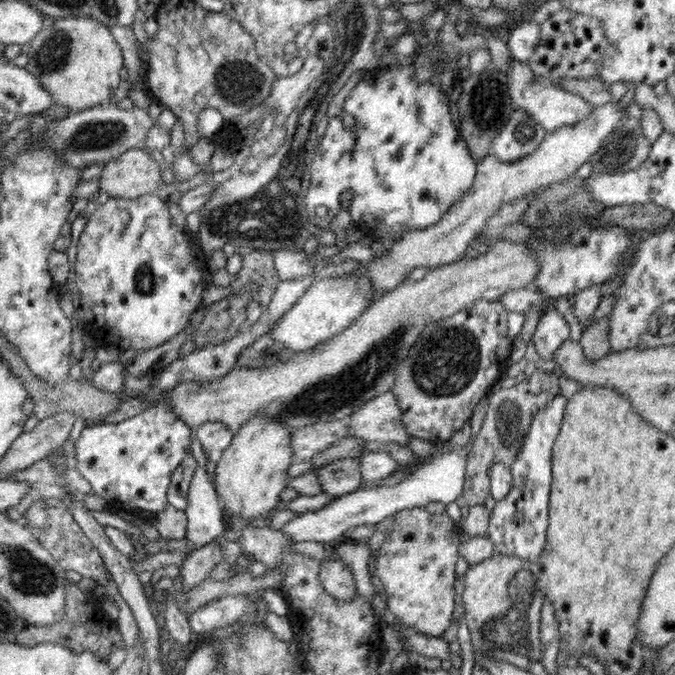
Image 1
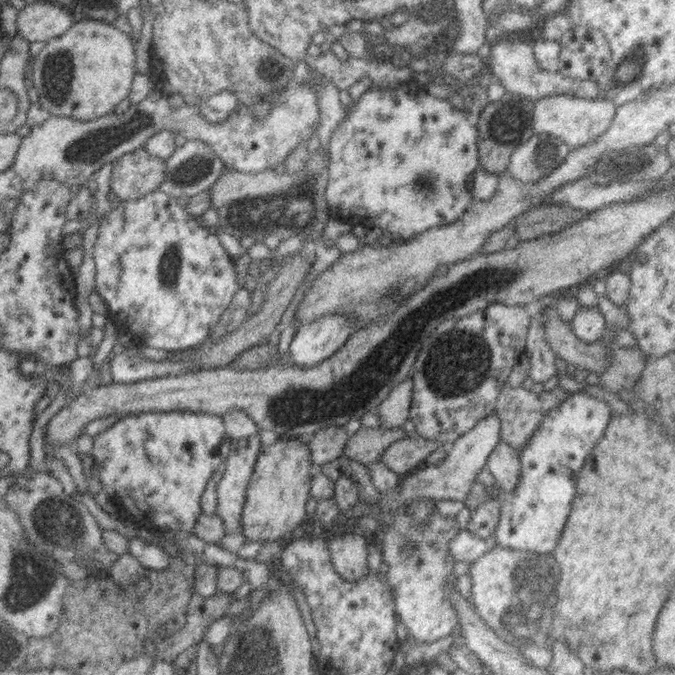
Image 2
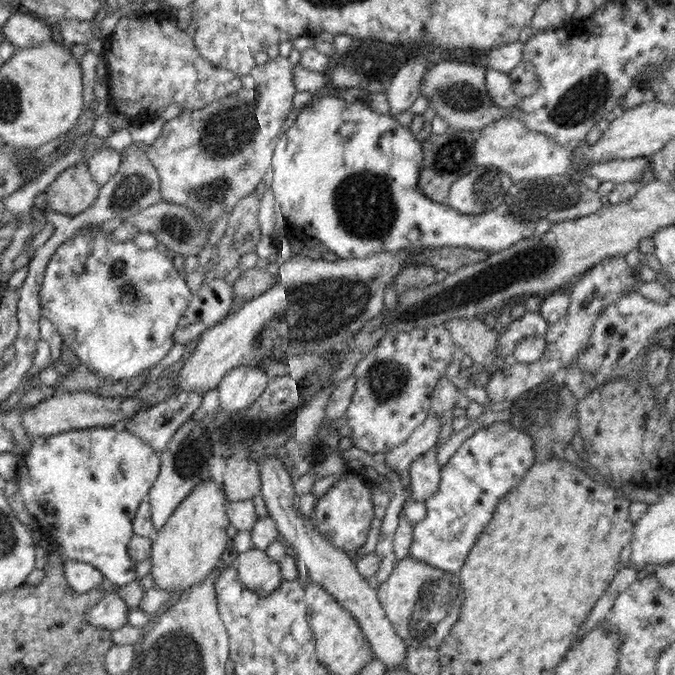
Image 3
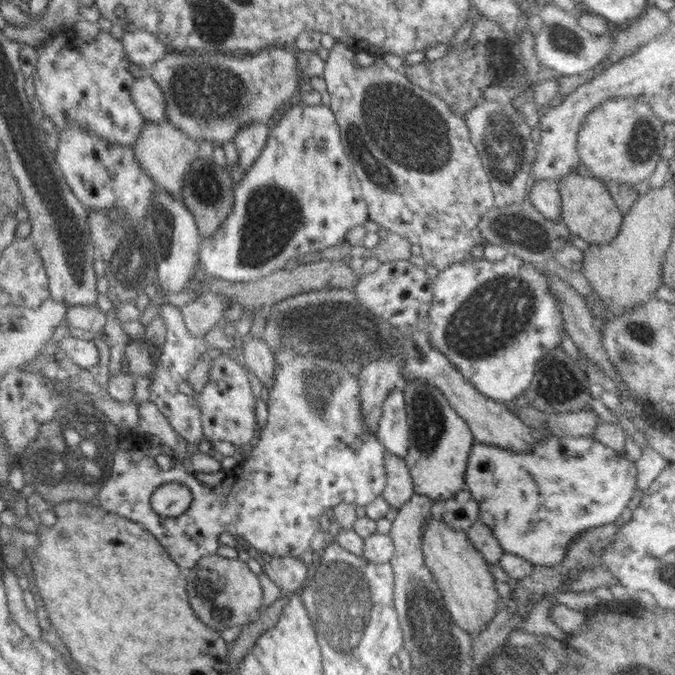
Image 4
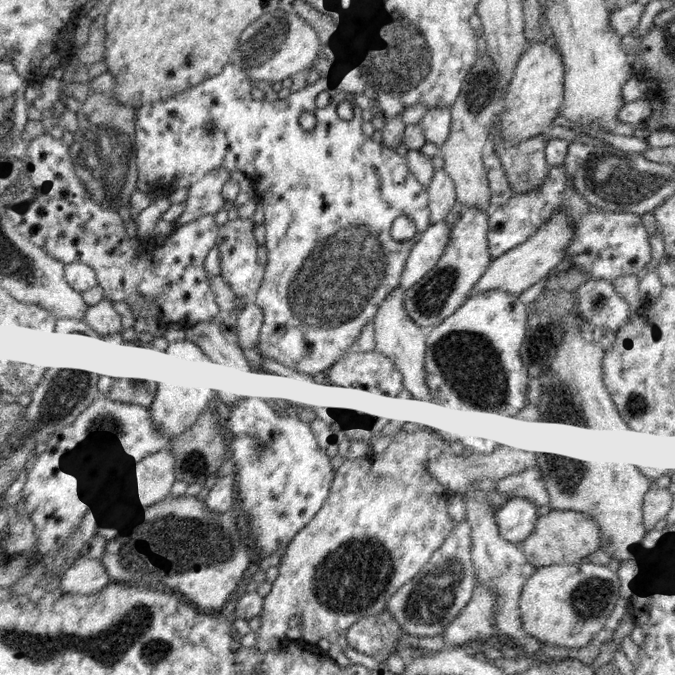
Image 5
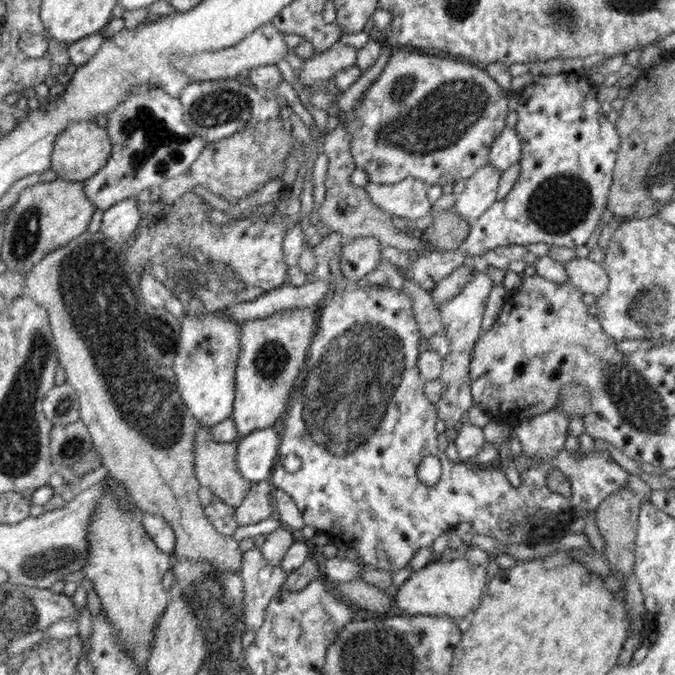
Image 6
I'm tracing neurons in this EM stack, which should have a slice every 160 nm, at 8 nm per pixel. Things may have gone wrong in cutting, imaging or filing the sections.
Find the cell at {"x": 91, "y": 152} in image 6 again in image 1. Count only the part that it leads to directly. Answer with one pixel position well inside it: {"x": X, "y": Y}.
{"x": 79, "y": 63}

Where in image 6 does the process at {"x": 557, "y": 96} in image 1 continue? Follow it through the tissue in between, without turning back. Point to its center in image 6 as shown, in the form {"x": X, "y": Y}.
{"x": 481, "y": 191}

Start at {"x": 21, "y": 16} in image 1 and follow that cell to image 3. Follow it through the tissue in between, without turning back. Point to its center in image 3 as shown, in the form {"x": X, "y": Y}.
{"x": 24, "y": 30}

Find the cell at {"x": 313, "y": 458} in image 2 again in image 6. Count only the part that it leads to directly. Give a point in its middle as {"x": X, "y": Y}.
{"x": 255, "y": 508}

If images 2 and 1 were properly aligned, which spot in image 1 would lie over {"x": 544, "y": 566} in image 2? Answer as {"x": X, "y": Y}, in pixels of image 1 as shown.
{"x": 525, "y": 568}

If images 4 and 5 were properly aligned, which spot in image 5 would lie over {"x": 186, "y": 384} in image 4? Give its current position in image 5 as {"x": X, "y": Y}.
{"x": 200, "y": 267}

